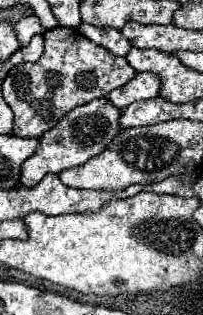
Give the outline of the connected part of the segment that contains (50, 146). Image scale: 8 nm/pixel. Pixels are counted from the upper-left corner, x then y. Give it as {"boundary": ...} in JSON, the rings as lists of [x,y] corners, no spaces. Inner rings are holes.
{"boundary":[[[104,97],[90,101],[86,105],[80,105],[80,107],[72,109],[70,113],[66,113],[66,117],[60,119],[56,123],[56,127],[52,127],[50,131],[46,131],[40,137],[40,145],[36,149],[36,155],[28,157],[22,163],[20,185],[34,187],[36,183],[40,183],[40,179],[46,173],[60,173],[64,169],[84,165],[98,151],[108,147],[108,143],[114,139],[114,135],[118,135],[118,131],[120,131],[118,115],[120,115],[120,109],[110,105],[108,99],[104,99]]]}

